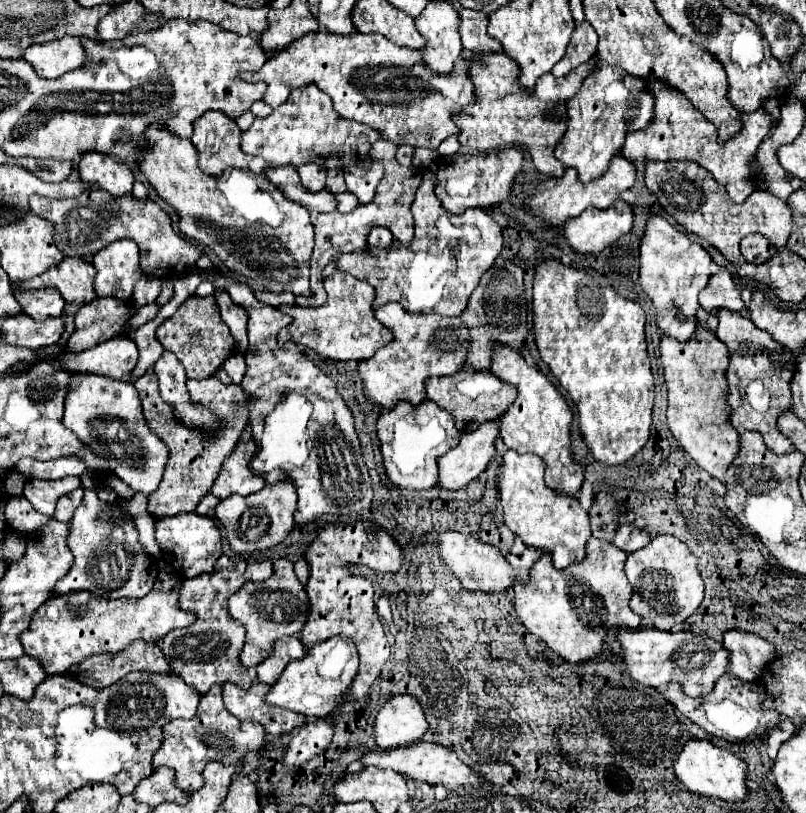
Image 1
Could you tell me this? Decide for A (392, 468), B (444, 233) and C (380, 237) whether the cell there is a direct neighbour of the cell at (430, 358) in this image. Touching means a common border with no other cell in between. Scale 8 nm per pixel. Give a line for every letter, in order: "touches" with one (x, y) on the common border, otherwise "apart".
A: touches (407, 402)
B: touches (389, 303)
C: apart

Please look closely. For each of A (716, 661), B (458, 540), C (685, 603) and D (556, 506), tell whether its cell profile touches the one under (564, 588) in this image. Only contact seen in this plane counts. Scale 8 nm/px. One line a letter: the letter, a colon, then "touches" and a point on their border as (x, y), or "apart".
A: touches (629, 628)
B: touches (522, 582)
C: touches (632, 589)
D: touches (570, 564)

